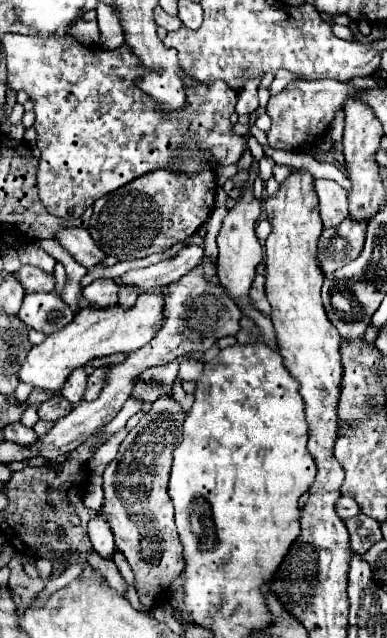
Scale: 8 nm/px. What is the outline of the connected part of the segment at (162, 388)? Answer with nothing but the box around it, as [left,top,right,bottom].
[132,370,174,402]

